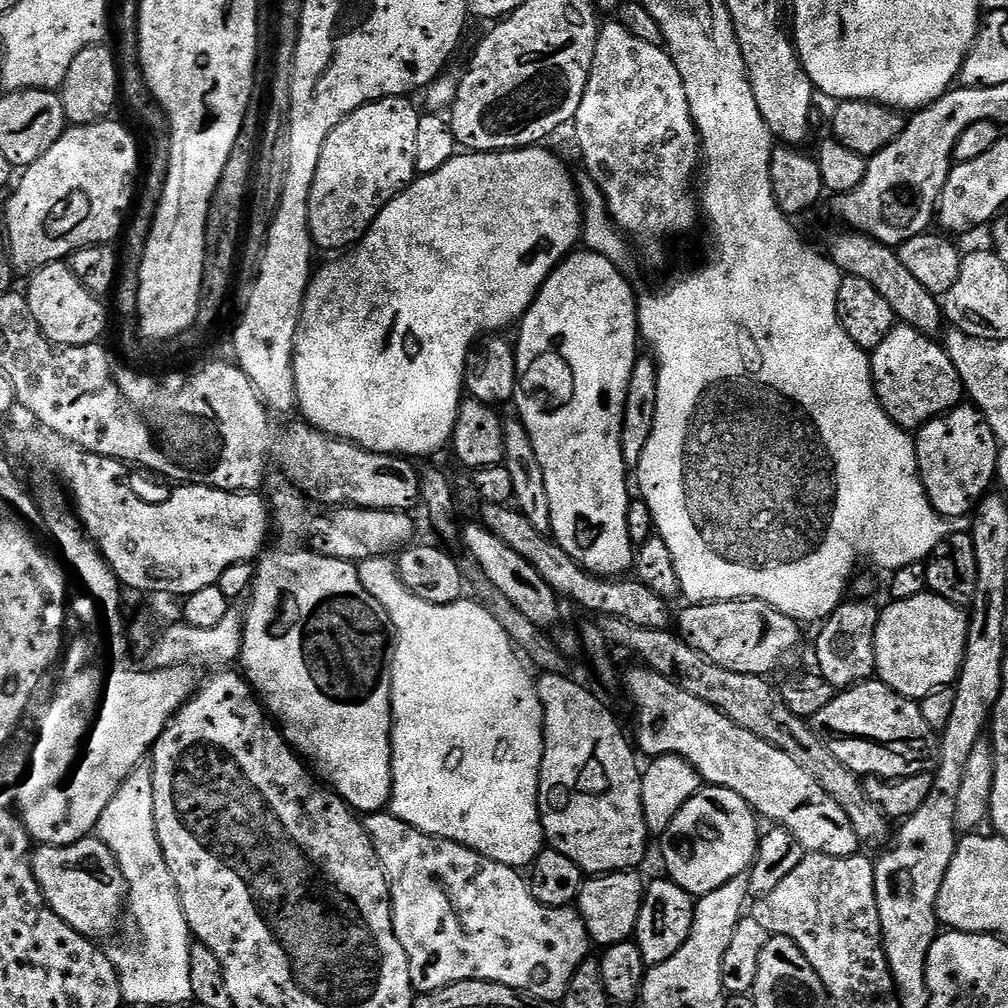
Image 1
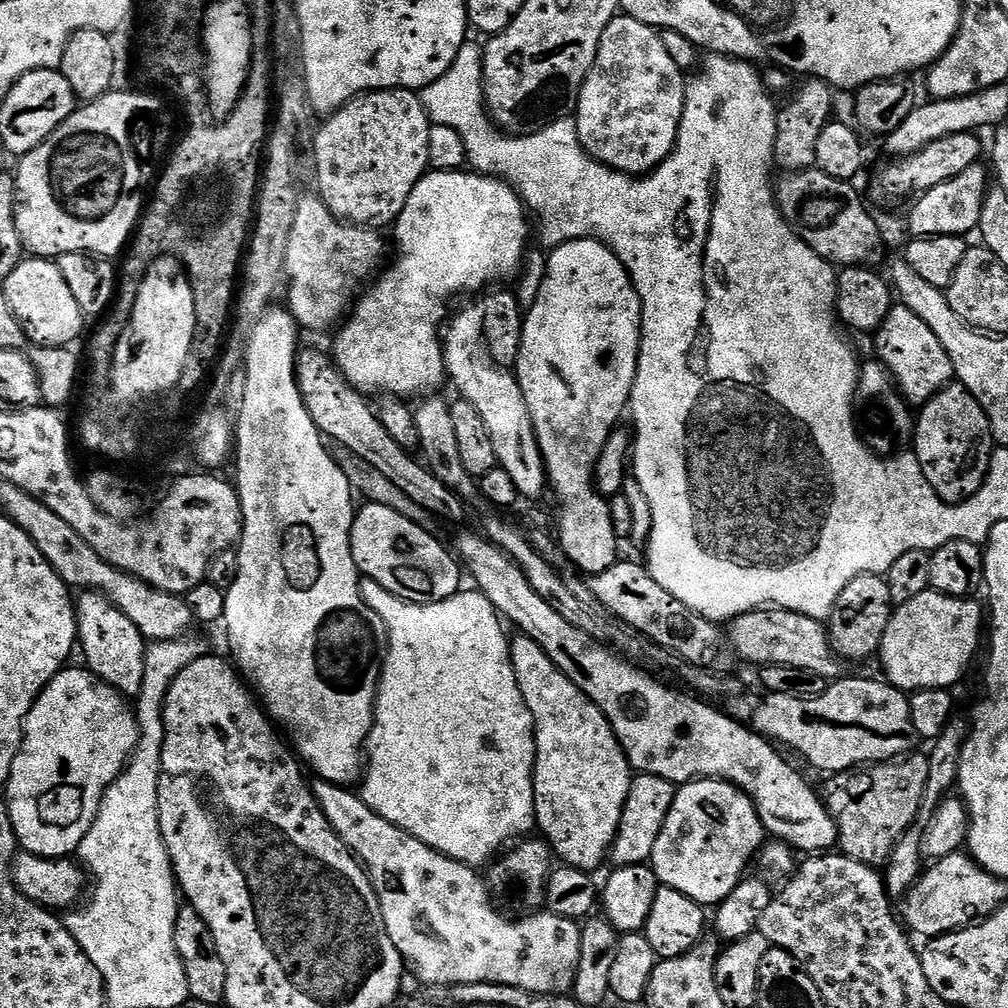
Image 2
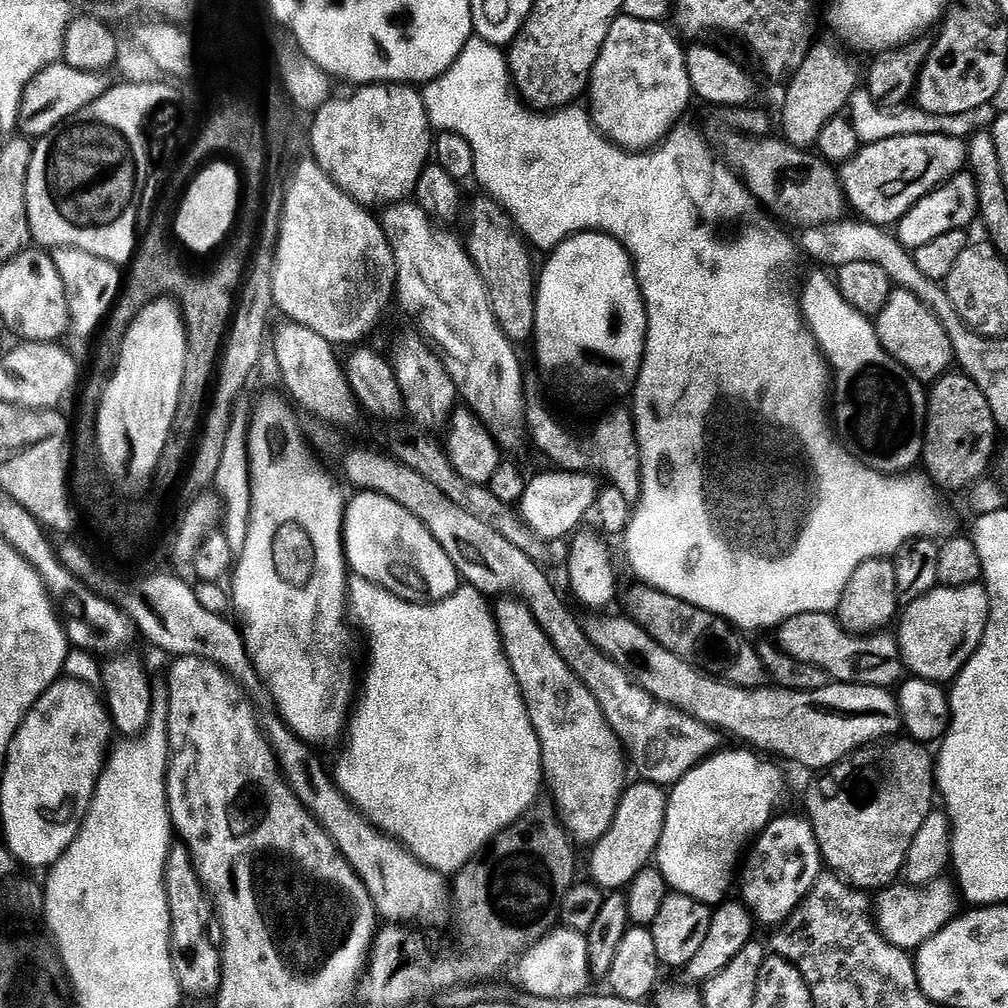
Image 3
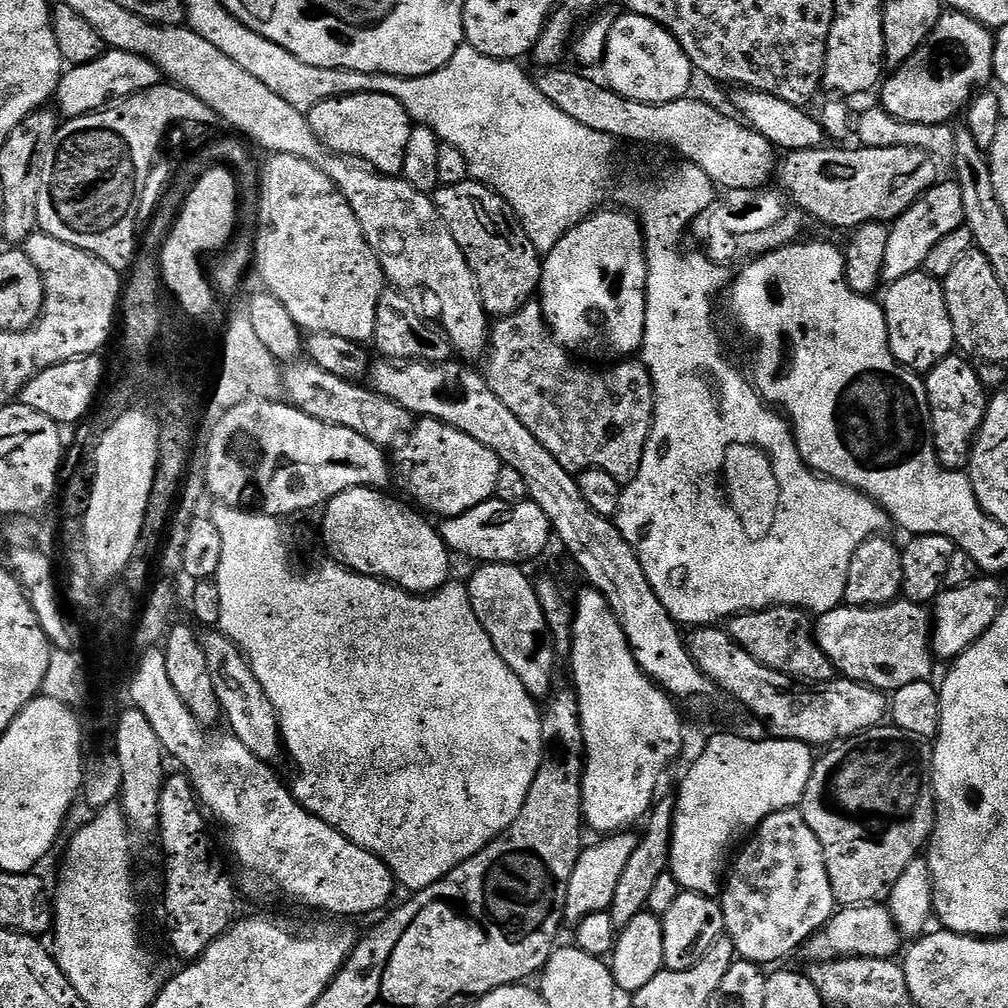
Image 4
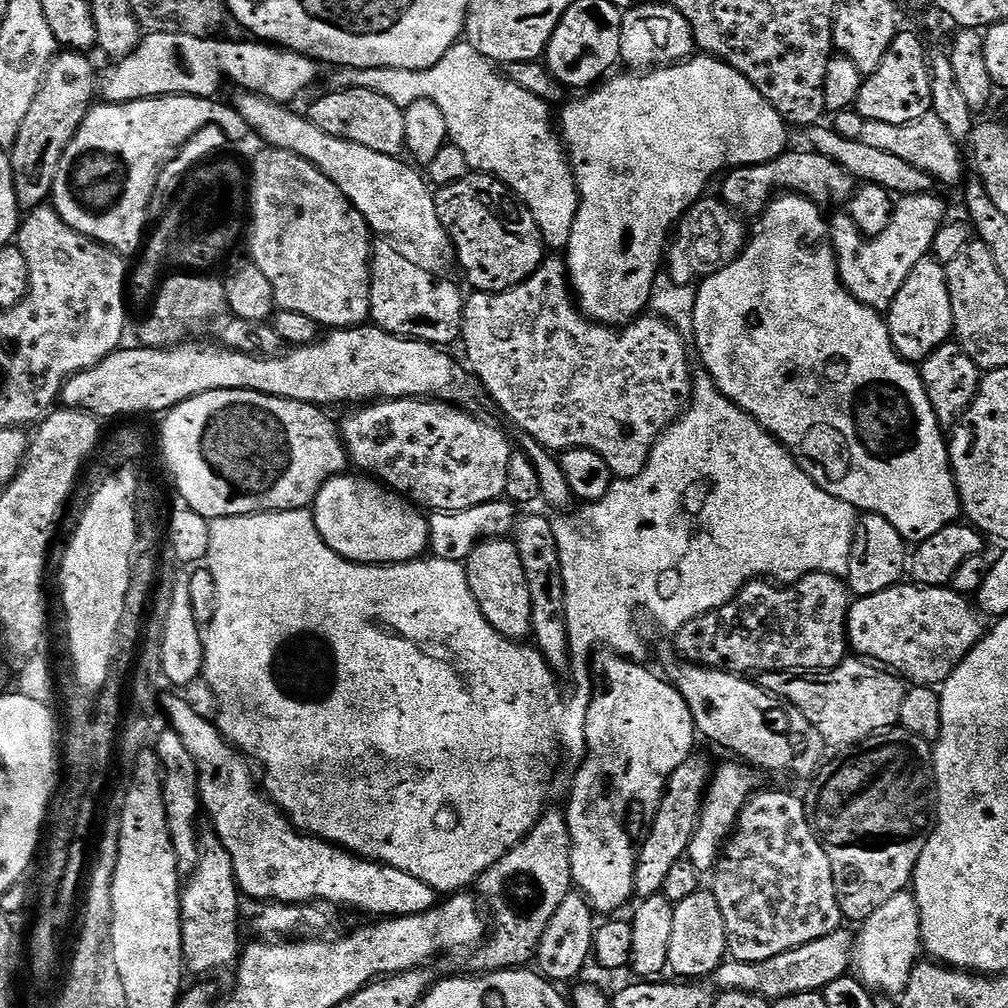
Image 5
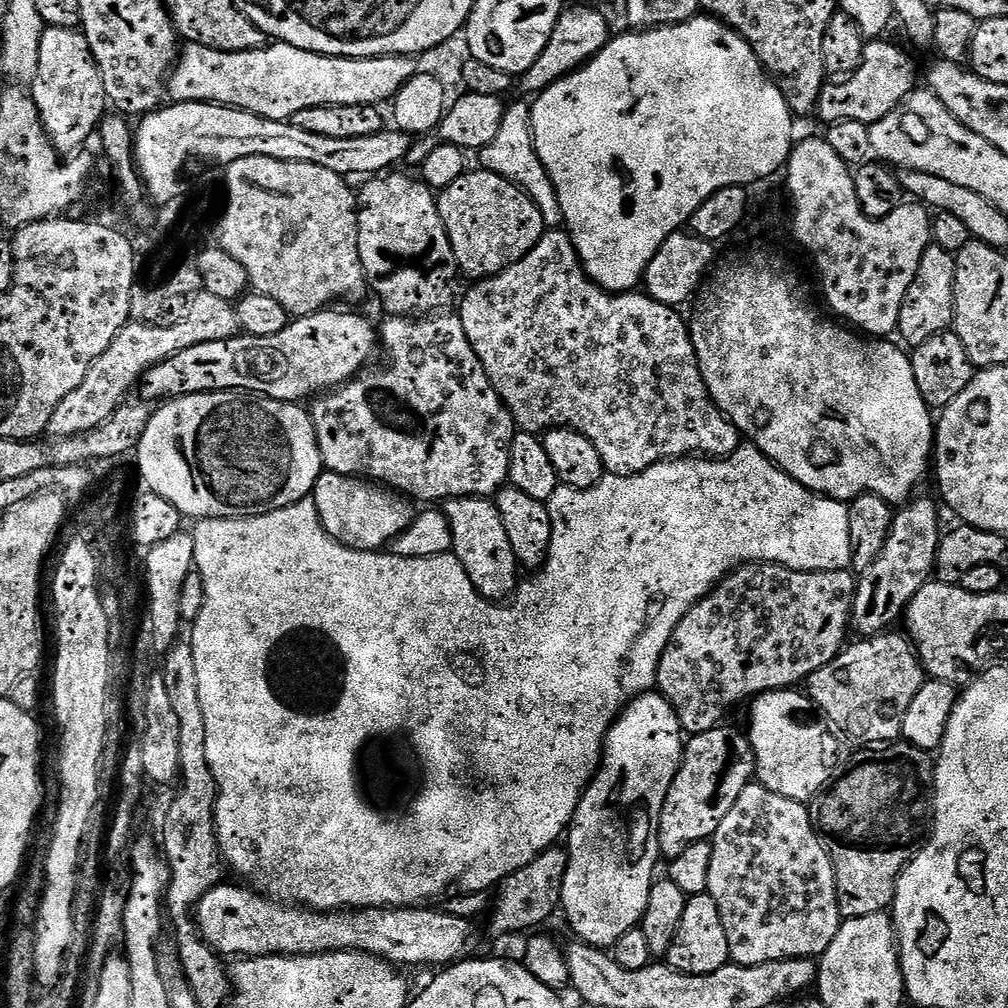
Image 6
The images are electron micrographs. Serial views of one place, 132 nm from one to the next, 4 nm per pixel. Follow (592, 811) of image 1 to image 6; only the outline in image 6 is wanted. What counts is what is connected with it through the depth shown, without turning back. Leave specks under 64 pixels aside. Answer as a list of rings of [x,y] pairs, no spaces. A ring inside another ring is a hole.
[[[459,496],[457,500],[447,501],[442,511],[452,531],[452,552],[458,562],[462,562],[462,570],[470,574],[470,582],[474,582],[474,586],[487,600],[507,601],[517,591],[516,575],[521,575],[522,569],[516,563],[516,555],[510,547],[510,537],[506,535],[506,526],[502,526],[502,514],[498,514],[495,503],[483,496]]]

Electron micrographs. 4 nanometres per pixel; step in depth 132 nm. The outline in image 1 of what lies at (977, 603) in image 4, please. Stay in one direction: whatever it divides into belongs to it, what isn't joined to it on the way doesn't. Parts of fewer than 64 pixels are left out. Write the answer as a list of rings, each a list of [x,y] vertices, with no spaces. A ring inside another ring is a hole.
[[[927,590],[914,598],[892,600],[889,605],[888,609],[885,607],[881,611],[880,621],[874,634],[876,676],[880,683],[890,686],[890,690],[902,694],[908,700],[917,702],[924,700],[926,694],[934,690],[955,685],[956,675],[960,673],[964,661],[969,613],[961,605],[946,602],[946,598],[935,596]]]

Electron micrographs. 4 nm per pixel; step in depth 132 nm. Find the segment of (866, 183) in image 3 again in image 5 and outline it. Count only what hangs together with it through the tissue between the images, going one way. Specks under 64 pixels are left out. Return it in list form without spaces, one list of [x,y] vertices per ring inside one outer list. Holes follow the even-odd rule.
[[[785,150],[781,156],[770,162],[747,164],[744,168],[731,169],[720,184],[719,199],[740,218],[747,218],[746,216],[758,218],[777,195],[778,190],[783,190],[788,194],[805,196],[808,200],[813,200],[821,206],[827,206],[831,200],[844,202],[851,197],[854,191],[854,181],[842,166],[838,166],[832,160],[827,160],[825,156],[821,156],[815,150],[792,151]]]

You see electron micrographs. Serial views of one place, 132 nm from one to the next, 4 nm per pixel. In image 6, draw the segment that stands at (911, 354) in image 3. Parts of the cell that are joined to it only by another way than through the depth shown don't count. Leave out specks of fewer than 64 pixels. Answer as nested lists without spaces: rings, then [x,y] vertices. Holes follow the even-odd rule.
[[[929,244],[926,254],[922,254],[922,262],[918,262],[918,274],[914,274],[914,282],[910,282],[910,290],[906,290],[906,298],[900,307],[898,336],[905,340],[905,345],[921,344],[926,342],[926,338],[934,338],[934,334],[953,327],[955,269],[956,257],[953,253],[937,244]]]

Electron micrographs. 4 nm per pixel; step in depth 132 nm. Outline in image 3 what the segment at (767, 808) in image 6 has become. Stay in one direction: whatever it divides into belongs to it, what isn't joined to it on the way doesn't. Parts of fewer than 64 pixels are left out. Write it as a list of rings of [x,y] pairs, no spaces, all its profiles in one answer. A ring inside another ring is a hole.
[[[780,814],[771,819],[764,831],[755,837],[739,869],[738,884],[740,880],[741,896],[739,899],[751,912],[753,921],[757,925],[779,926],[806,899],[821,874],[820,847],[807,819],[803,815],[781,816]]]

